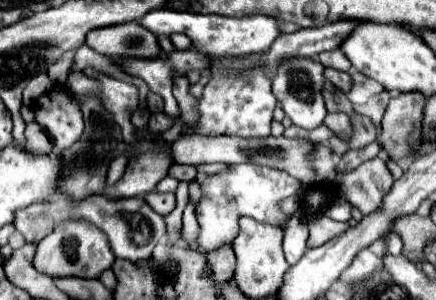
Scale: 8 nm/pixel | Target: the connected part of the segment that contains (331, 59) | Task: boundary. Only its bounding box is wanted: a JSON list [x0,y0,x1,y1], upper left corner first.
[319,49,351,71]

